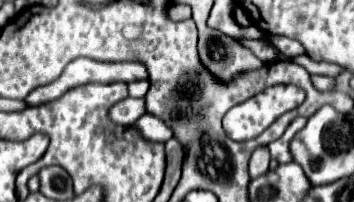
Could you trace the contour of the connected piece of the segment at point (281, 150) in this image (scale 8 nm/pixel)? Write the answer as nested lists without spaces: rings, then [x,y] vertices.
[[[296,118],[278,140],[274,140],[274,142],[268,144],[268,150],[270,150],[272,158],[274,158],[278,164],[288,164],[288,162],[294,160],[294,158],[292,158],[292,152],[290,152],[290,142],[292,142],[292,138],[296,136],[296,132],[300,132],[304,126],[306,126],[306,118]]]

